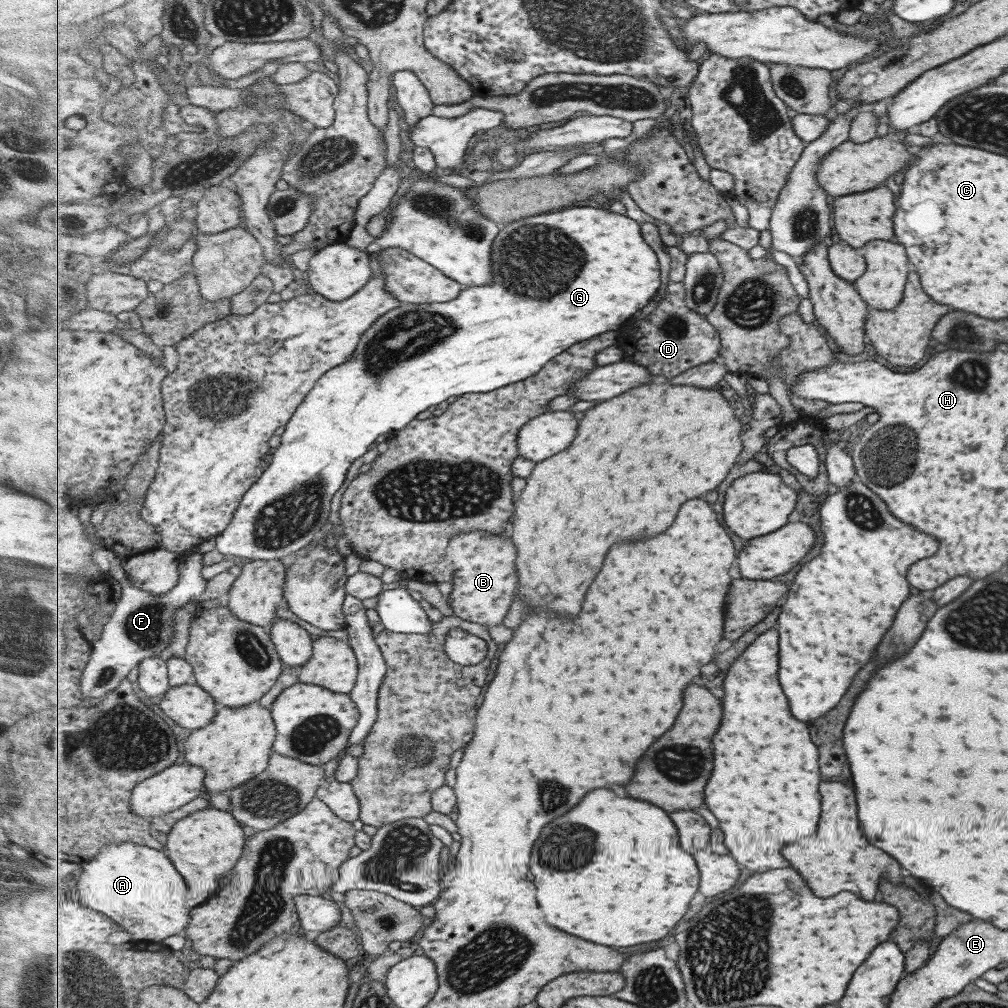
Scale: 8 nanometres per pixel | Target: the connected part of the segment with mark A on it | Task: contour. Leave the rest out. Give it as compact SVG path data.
M134 843L103 844L103 850L91 861L82 863L84 872L78 879L81 902L112 918L121 928L132 934L133 941L161 943L171 936L182 935L191 924L191 910L187 906L189 886L164 849L153 849Z

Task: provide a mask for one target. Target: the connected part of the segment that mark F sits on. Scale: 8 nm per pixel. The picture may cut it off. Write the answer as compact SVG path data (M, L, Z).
M195 553L190 557L182 558L179 566L179 583L169 589L167 593L151 593L131 583L129 576L121 582L123 584L123 598L116 603L114 613L109 622L103 626L99 640L94 641L94 652L83 672L81 682L81 694L86 700L103 700L105 694L114 691L117 686L129 676L131 670L138 668L147 658L161 656L165 652L173 638L175 638L175 610L185 608L191 600L196 601L195 617L201 617L207 610L215 610L226 604L229 591L216 599L197 601L207 592L207 579L203 577L201 554Z

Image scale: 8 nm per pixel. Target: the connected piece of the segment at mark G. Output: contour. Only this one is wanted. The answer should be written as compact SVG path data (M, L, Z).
M571 207L511 222L511 224L502 226L499 236L495 239L493 259L495 278L493 278L491 284L487 286L465 286L463 292L454 301L448 303L418 305L403 302L399 308L395 308L379 318L375 325L370 330L367 330L351 361L331 368L329 372L323 374L317 380L315 388L305 396L303 403L295 410L293 418L285 424L284 431L280 435L280 444L272 451L267 470L263 471L263 477L247 491L247 498L243 498L243 506L239 506L233 512L231 525L227 526L225 531L215 537L215 548L221 554L229 558L240 556L244 560L282 559L288 561L297 550L305 549L311 545L311 542L323 537L321 530L329 522L333 496L341 490L343 482L347 480L347 473L351 469L353 462L373 449L382 434L395 434L401 429L405 429L421 412L429 410L431 406L437 406L437 404L445 402L451 396L489 393L503 389L505 386L525 381L526 378L537 376L539 370L546 368L556 357L566 353L567 349L571 349L581 342L591 341L601 336L601 334L619 330L621 326L625 325L625 322L628 322L635 314L643 310L653 300L657 290L661 288L659 258L657 258L657 252L645 242L643 232L641 232L641 223L629 218L629 216L617 214L609 209Z

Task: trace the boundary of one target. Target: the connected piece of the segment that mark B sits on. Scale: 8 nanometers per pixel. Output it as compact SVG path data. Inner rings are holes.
M485 530L459 534L449 542L450 564L454 566L453 589L447 605L454 616L483 625L499 625L509 614L519 588L519 550L508 534L493 536Z

